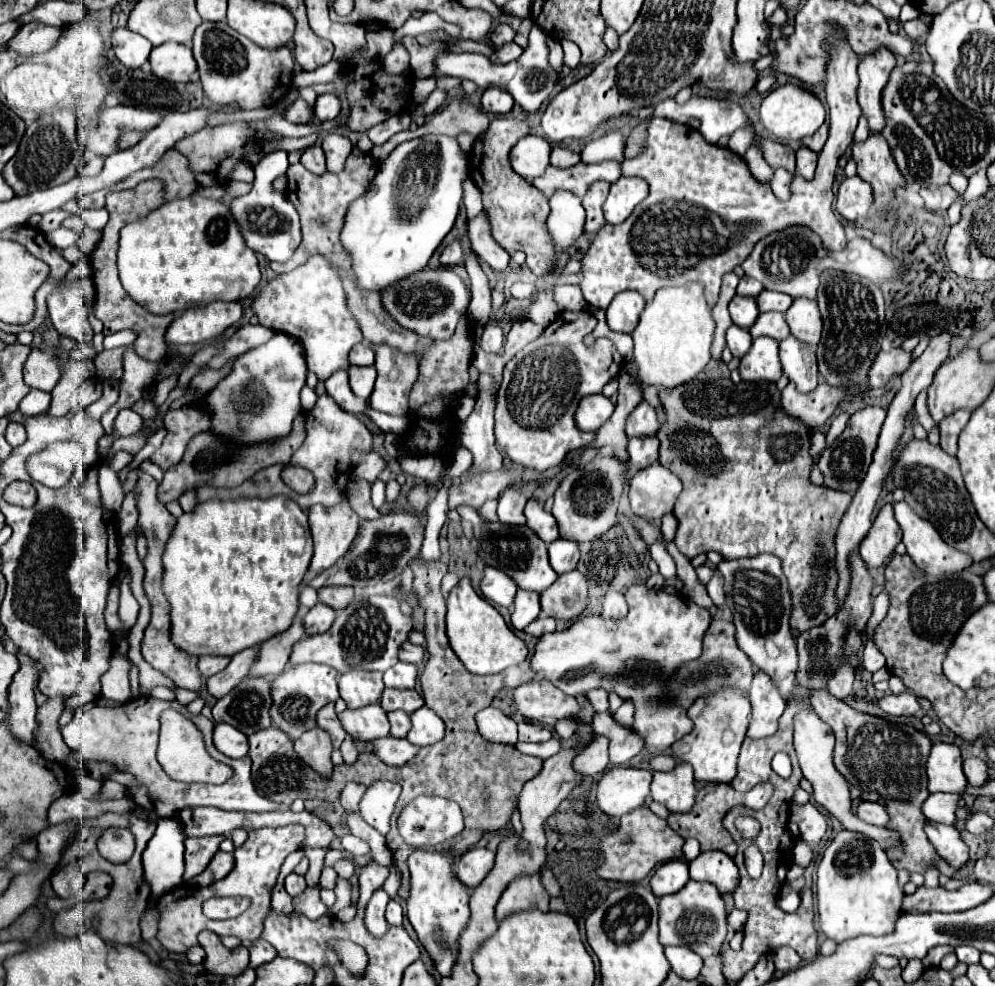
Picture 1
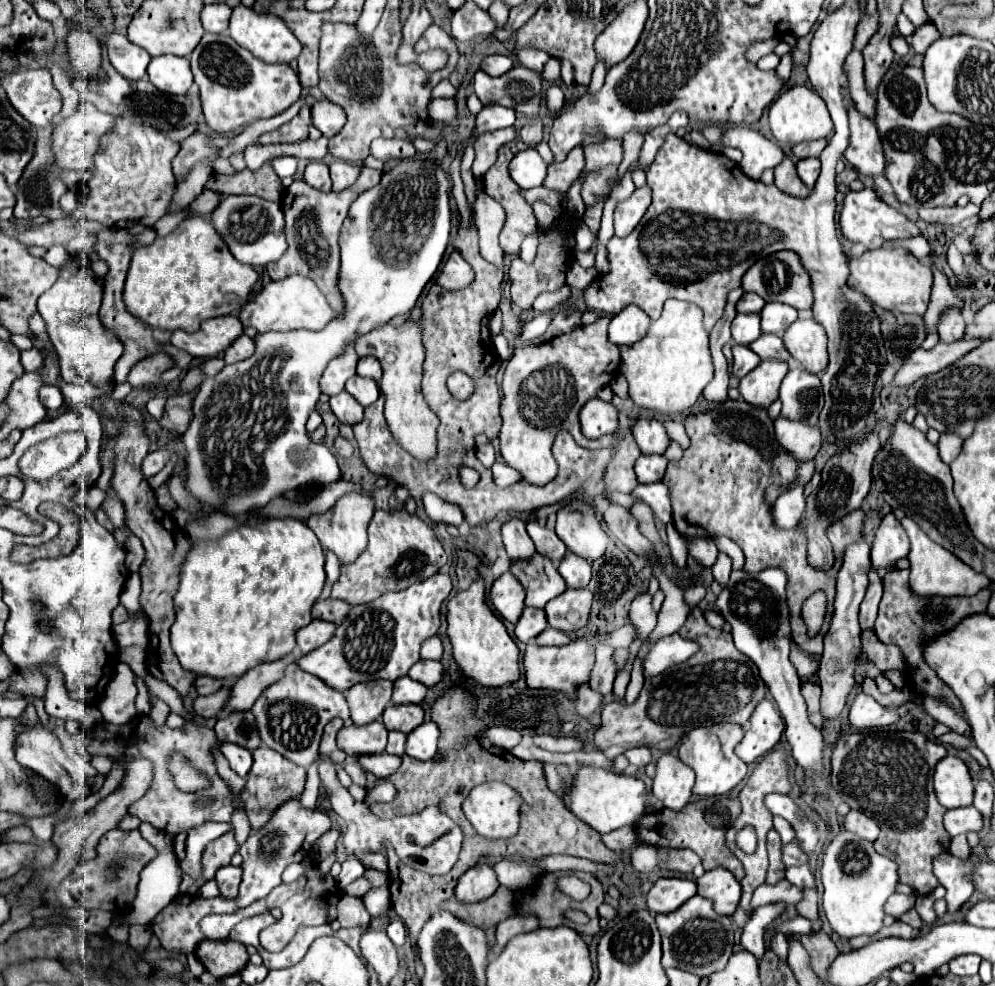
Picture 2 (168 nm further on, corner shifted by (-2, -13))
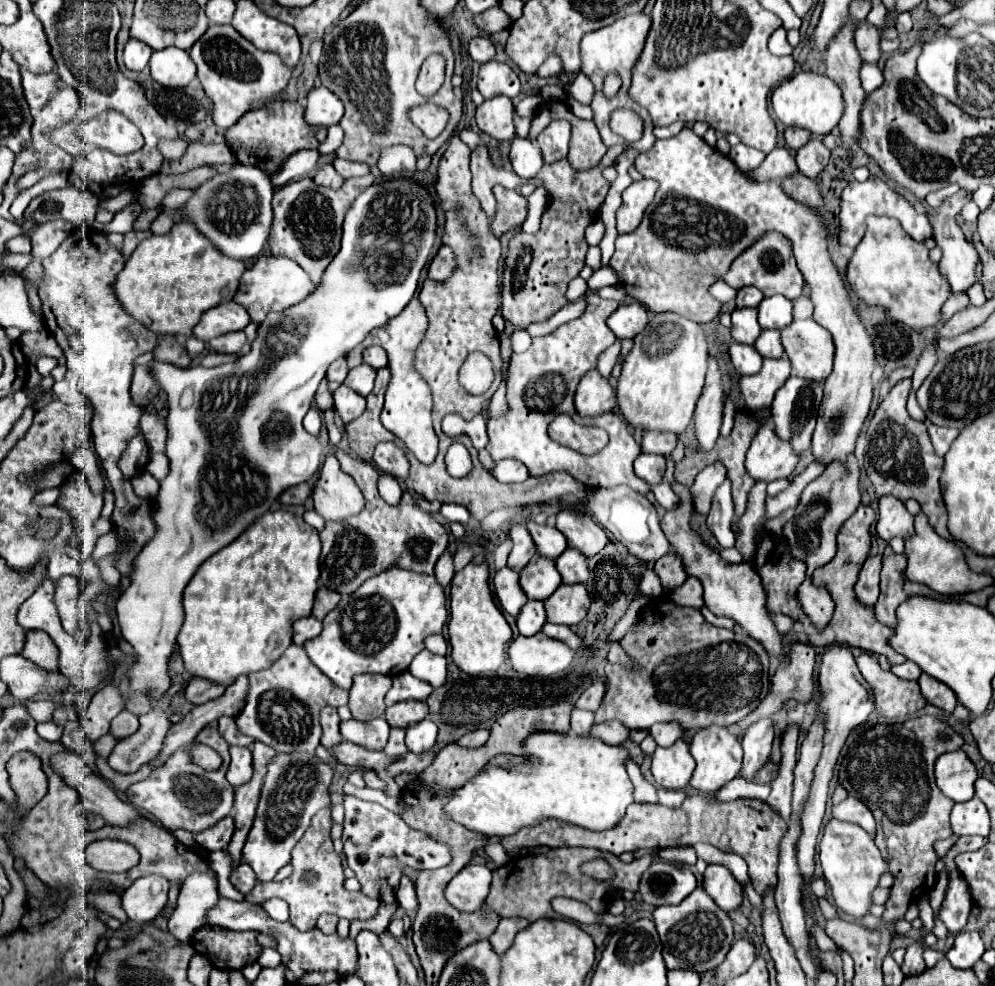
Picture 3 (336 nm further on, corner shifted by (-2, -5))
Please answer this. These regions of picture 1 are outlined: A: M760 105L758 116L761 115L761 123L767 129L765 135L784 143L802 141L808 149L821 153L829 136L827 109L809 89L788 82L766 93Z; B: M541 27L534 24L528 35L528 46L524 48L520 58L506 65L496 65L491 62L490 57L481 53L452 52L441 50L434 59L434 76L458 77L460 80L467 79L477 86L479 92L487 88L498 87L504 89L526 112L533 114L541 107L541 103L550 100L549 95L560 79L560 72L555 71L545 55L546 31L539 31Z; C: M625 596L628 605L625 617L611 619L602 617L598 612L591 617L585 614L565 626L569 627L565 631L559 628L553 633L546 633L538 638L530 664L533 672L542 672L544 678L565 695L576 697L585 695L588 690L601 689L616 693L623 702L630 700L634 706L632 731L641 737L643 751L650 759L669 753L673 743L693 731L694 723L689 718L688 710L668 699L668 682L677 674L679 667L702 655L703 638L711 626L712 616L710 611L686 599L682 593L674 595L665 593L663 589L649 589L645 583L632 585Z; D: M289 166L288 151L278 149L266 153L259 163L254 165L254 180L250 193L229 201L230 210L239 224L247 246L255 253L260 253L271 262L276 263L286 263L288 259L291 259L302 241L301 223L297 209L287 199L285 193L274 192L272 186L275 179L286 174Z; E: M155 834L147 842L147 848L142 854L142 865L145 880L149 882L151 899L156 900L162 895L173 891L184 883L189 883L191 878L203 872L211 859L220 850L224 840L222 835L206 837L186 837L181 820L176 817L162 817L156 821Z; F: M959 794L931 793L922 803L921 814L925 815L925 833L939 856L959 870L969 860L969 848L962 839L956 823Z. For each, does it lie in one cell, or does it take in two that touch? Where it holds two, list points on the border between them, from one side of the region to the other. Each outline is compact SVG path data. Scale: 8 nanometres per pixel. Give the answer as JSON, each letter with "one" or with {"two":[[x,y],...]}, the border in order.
{"A":{"two":[[826,122],[812,134],[800,140]]},"B":"one","C":"one","D":"one","E":{"two":[[186,837],[183,841],[183,871],[181,877],[185,882]]},"F":{"two":[[927,821],[941,822],[954,824]]}}

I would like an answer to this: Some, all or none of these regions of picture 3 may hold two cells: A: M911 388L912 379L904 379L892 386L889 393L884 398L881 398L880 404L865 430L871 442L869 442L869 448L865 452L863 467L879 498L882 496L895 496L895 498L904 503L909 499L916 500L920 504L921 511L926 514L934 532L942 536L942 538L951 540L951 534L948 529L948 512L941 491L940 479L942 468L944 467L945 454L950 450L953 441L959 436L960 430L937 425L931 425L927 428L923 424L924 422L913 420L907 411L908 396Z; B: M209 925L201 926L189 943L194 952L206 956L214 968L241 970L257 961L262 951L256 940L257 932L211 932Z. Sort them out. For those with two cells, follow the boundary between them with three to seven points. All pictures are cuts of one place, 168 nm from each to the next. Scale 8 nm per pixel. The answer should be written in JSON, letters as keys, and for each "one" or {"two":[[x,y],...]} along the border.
{"A":{"two":[[928,428],[928,436],[934,451],[943,457]]},"B":"one"}

